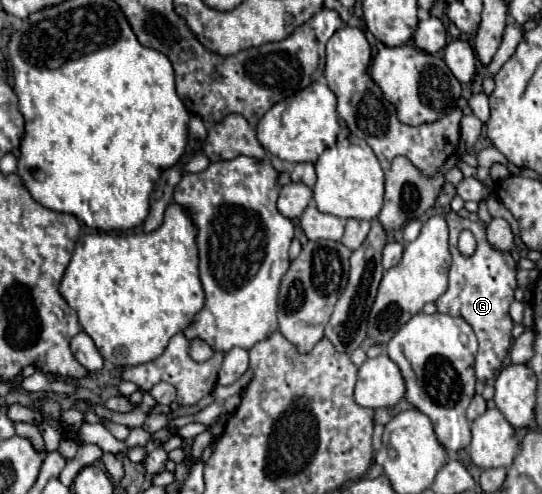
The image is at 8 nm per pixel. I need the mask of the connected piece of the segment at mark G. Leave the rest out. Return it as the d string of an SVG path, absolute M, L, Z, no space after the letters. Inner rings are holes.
M456 212L446 214L448 226L450 226L450 254L452 254L452 268L450 268L450 286L448 290L436 300L436 308L442 314L450 314L450 316L460 316L464 318L472 328L474 334L478 338L480 350L476 354L476 378L480 382L492 380L498 370L502 368L510 344L512 344L512 318L508 314L510 304L514 302L514 290L516 290L516 262L510 256L510 252L498 252L496 248L492 248L486 240L486 228L482 226L482 222L472 222L466 218L460 218ZM462 230L470 230L472 234L476 234L476 242L478 248L476 252L466 258L458 252L456 242L458 242L458 234Z

